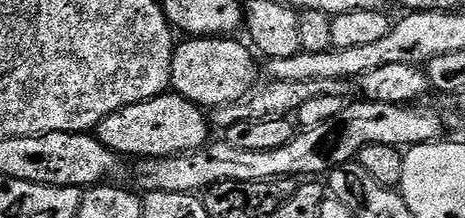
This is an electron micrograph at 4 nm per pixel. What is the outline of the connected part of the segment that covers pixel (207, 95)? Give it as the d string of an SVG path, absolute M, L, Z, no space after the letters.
M192 37L175 46L172 54L171 88L179 97L201 107L229 105L258 85L253 50L236 39L218 37Z

